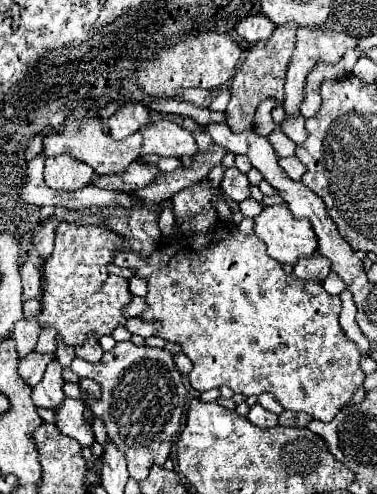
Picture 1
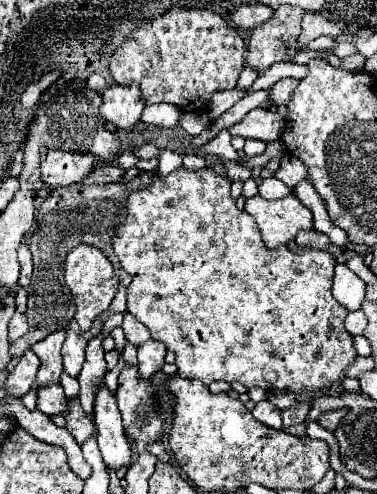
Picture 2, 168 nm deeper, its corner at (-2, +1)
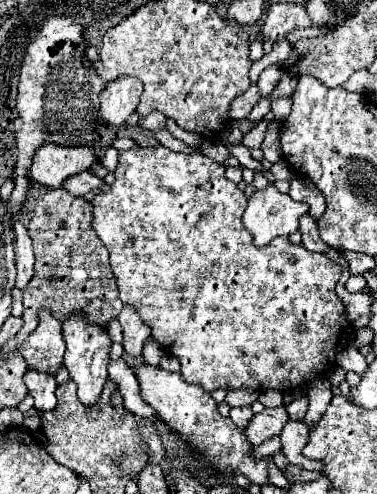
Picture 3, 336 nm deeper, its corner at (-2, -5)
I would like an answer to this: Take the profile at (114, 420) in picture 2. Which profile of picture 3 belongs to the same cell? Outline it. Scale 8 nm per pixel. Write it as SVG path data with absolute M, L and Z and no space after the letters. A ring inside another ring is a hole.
M69 317L63 323L63 337L67 343L65 367L69 371L69 377L77 385L77 397L85 407L95 407L99 403L99 395L103 393L103 387L107 383L107 363L109 363L111 339L109 339L109 335L103 333L101 327L89 325L81 317Z

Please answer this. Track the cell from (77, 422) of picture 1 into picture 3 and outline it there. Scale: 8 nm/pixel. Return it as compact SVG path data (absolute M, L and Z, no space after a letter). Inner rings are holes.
M27 371L23 377L29 395L35 399L35 409L39 413L45 411L53 411L57 405L57 397L55 397L55 389L57 389L57 381L53 375L49 373L41 373L41 371Z

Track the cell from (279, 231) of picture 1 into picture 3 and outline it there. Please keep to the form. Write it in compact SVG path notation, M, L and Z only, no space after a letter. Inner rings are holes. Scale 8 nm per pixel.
M269 185L265 191L255 191L251 195L249 205L245 207L245 213L243 213L243 225L251 231L253 243L263 247L275 237L287 237L295 233L299 229L299 217L305 215L307 211L309 211L307 203L299 203L285 193L279 193L273 185Z

